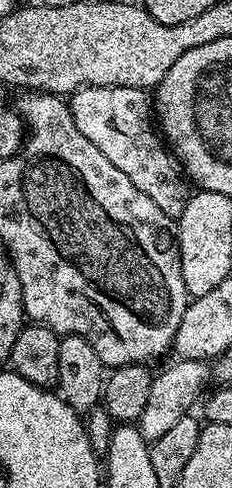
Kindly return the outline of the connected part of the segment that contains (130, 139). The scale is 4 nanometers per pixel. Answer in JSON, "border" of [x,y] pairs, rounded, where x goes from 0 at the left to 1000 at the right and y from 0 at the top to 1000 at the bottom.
{"border":[[[371,174],[362,182],[336,182],[310,193],[289,213],[323,244],[323,260],[341,260],[341,268],[358,268],[358,277],[375,277],[375,285],[392,285],[392,293],[409,293],[409,301],[427,301],[427,309],[444,309],[444,318],[461,318],[461,326],[478,326],[478,334],[496,334],[496,342],[530,350],[530,359],[547,359],[547,367],[565,367],[565,375],[582,375],[582,383],[599,383],[599,391],[616,391],[616,400],[634,400],[634,408],[651,408],[651,416],[685,424],[685,432],[703,432],[733,449],[776,447],[815,414],[823,387],[741,311],[703,295],[651,246],[647,193],[582,178]]]}

